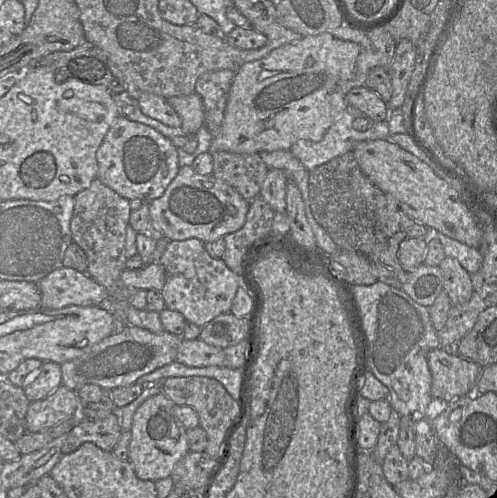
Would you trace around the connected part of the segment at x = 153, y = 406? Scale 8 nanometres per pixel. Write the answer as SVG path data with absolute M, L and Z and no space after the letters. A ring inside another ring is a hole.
M164 393L148 398L136 411L131 428L129 461L138 478L157 481L171 476L176 464L190 450L187 429L174 415L175 403Z

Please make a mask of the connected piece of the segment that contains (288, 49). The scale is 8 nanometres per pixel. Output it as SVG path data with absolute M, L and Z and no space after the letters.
M343 21L341 26L332 31L324 32L316 36L303 36L302 39L297 42L284 44L272 50L267 56L261 59L254 60L242 65L234 75L234 79L229 90L228 99L224 111L224 118L220 131L216 136L213 136L208 152L210 152L211 154L216 151L226 151L243 154L259 154L260 152L290 150L295 142L302 139L310 140L312 142L321 141L334 121L348 109L348 105L345 99L346 94L353 88L365 86L366 78L369 71L376 66L379 66L378 55L371 41L367 37L366 32L353 29L347 26Z

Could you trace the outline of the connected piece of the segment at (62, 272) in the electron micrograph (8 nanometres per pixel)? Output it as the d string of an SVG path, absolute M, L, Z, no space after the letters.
M61 266L37 282L41 294L40 308L59 309L70 305L98 306L109 297L104 286L92 279L88 274L73 268Z

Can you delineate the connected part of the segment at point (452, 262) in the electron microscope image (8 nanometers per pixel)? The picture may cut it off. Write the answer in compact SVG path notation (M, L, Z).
M448 256L441 261L439 268L443 275L443 290L447 293L452 305L466 303L474 292L470 274L458 260Z

